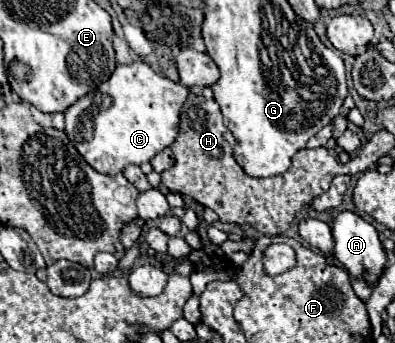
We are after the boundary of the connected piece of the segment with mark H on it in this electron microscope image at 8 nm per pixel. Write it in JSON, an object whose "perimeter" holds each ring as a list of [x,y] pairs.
{"perimeter":[[[190,91],[182,113],[180,113],[180,133],[170,145],[176,163],[162,173],[162,185],[184,197],[198,201],[218,213],[222,223],[248,223],[262,235],[282,235],[296,213],[310,205],[316,197],[328,191],[332,179],[340,175],[340,163],[324,149],[300,149],[286,173],[262,179],[262,189],[258,179],[248,179],[242,167],[234,161],[234,135],[222,123],[220,107],[214,99],[204,99]]]}

